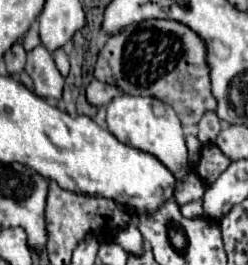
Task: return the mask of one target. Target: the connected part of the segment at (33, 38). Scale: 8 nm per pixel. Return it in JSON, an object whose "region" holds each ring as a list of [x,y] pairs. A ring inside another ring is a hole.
{"region":[[[37,20],[33,22],[33,26],[27,30],[25,38],[23,38],[23,44],[25,44],[25,50],[33,50],[37,44],[39,44],[39,30],[37,30]]]}

